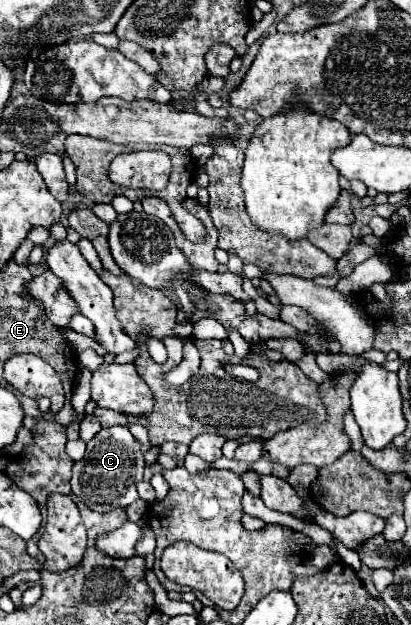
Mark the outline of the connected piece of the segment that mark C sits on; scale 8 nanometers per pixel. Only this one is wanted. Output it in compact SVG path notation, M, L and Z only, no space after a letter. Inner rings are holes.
M116 425L112 427L112 431L102 429L96 437L92 437L86 443L86 453L90 455L90 459L82 459L74 465L70 485L72 485L72 493L80 497L92 511L106 513L140 499L136 491L136 483L142 481L146 463L144 463L142 445L132 437L128 427Z

